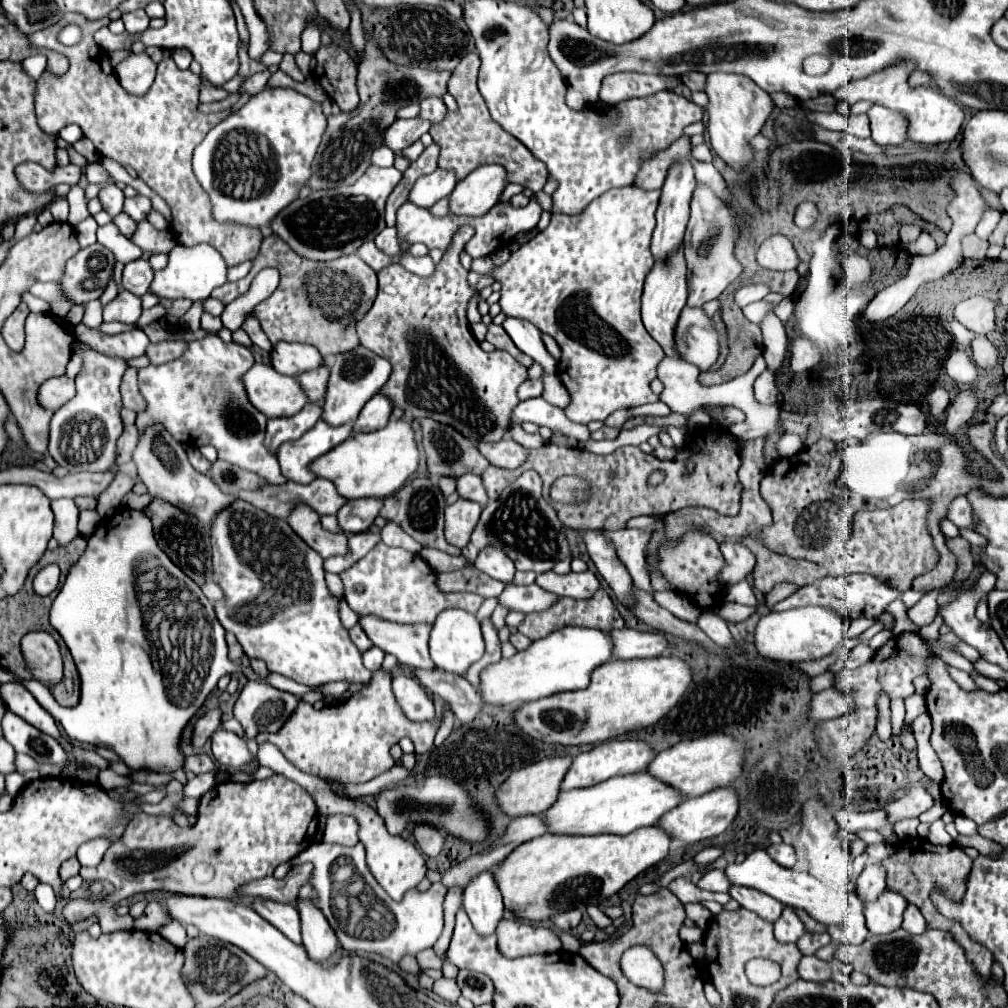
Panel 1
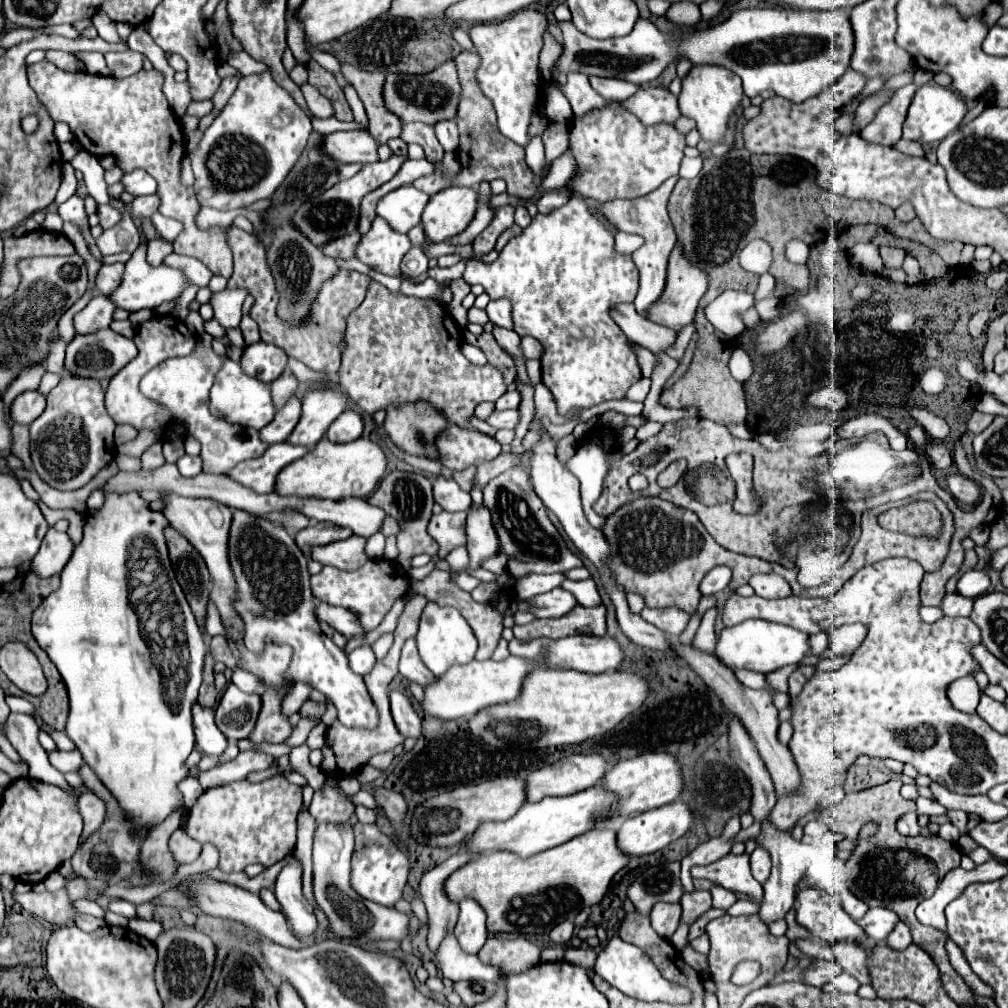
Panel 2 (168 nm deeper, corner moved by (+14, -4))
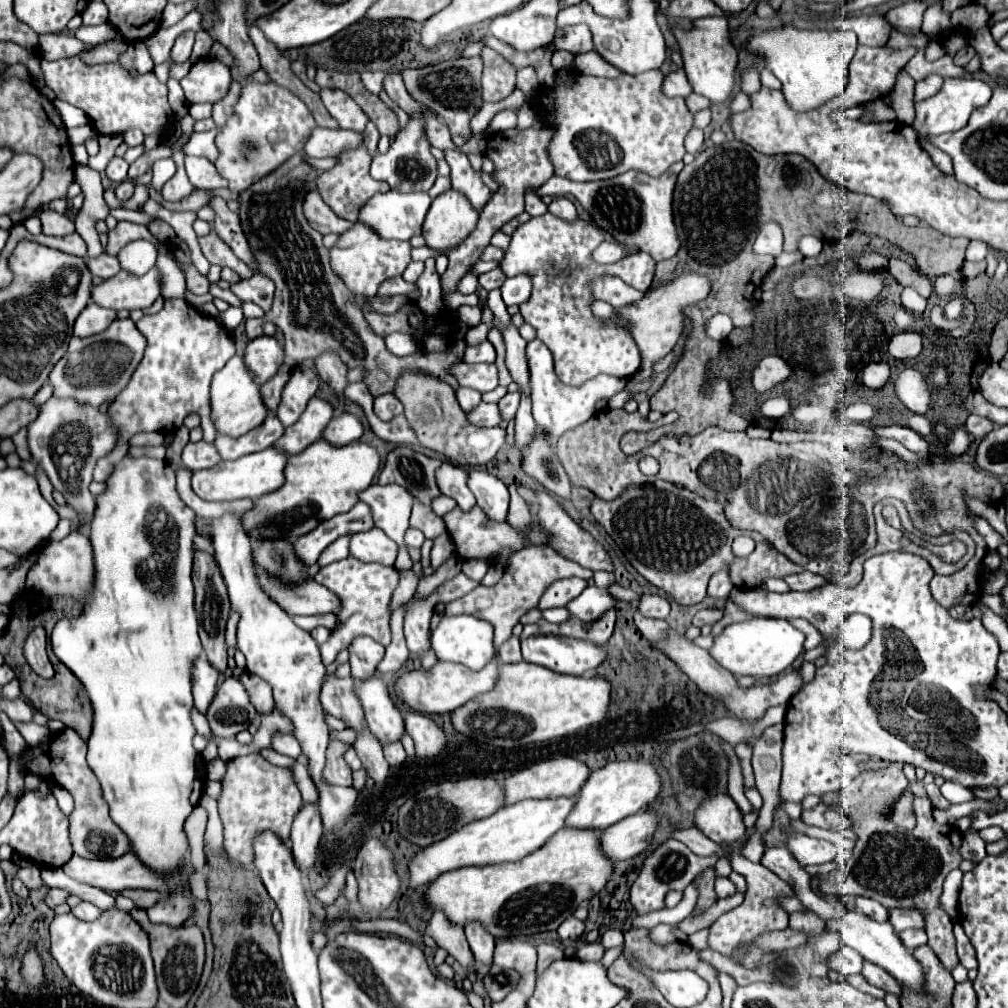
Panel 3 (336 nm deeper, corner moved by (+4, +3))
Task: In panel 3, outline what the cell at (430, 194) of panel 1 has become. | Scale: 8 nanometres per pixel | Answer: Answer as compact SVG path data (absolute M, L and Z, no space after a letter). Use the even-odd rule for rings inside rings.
M387 191L377 193L371 197L371 201L365 201L363 209L359 211L359 223L373 229L383 239L399 239L409 241L413 235L421 235L423 219L429 211L431 197L427 193L399 193L399 191Z

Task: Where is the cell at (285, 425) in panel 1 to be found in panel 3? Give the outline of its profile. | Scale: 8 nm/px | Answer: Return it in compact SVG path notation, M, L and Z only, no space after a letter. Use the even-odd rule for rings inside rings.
M297 365L291 371L291 379L287 381L281 393L281 401L277 407L279 421L285 427L293 425L299 419L299 415L305 411L307 401L317 393L317 389L319 389L317 373L311 367Z

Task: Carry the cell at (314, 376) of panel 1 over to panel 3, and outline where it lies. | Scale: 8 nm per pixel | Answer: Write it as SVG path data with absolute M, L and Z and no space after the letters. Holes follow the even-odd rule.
M281 365L279 371L275 373L275 377L271 377L271 381L261 385L261 389L263 389L263 405L267 405L267 409L271 409L271 413L275 413L275 409L279 405L281 391L283 391L285 383L291 377L291 369L293 367L289 367L289 365Z

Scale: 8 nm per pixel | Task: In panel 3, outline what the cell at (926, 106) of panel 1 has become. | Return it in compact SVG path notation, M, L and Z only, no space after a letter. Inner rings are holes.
M963 77L963 79L945 79L941 91L925 101L915 103L915 111L917 111L917 119L913 123L915 131L923 137L923 135L941 135L941 133L951 133L951 131L959 131L967 125L969 115L973 113L973 109L987 105L987 101L991 99L991 87L979 79L973 77Z

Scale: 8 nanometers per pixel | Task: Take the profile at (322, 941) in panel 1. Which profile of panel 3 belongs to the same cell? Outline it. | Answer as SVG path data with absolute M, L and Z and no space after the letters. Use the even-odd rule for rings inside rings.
M303 803L303 809L299 809L299 813L295 815L291 829L291 849L295 861L303 869L309 869L315 863L319 839L321 839L319 809L313 803Z

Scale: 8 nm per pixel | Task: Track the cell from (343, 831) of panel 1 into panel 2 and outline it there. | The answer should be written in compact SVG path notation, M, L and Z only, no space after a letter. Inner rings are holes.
M323 786L319 792L315 792L313 802L309 806L309 814L315 818L317 824L339 824L339 822L349 822L353 816L355 806L339 796L333 788Z

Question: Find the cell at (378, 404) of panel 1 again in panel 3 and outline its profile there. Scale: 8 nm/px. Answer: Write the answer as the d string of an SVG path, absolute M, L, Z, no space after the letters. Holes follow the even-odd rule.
M341 413L339 417L331 419L331 425L327 425L321 439L325 439L327 443L331 443L335 447L343 447L343 445L357 441L361 435L363 435L361 421L355 415Z

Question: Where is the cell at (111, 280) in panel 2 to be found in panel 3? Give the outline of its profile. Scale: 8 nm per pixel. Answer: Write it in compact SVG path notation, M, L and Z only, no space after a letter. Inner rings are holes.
M101 253L99 257L93 257L93 259L87 257L87 267L91 269L93 275L97 275L101 279L109 279L121 271L117 257L111 257L107 253Z

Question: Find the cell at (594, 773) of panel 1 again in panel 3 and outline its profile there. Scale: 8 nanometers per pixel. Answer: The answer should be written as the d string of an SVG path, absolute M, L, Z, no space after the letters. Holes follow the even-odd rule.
M557 757L549 761L535 763L523 771L517 771L515 775L507 777L503 781L503 793L505 793L505 805L513 805L523 799L549 799L549 797L573 797L579 793L583 783L589 777L589 767L583 761L577 761L573 757Z

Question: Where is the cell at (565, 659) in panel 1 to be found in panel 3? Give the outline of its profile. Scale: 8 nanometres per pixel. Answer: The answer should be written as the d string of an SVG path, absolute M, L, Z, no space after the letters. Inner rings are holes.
M437 661L431 669L415 669L415 671L407 671L403 673L397 681L395 681L395 691L399 695L399 699L413 711L417 713L451 713L455 707L467 703L471 697L477 697L481 693L487 693L493 689L495 681L497 681L497 669L499 669L499 661L491 661L489 665L485 665L481 671L469 671L465 665L459 663L445 663L445 661Z

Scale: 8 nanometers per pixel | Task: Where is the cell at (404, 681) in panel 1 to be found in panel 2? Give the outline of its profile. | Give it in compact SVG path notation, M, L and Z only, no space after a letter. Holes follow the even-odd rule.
M391 690L389 698L391 698L391 716L395 720L397 730L403 736L415 736L417 738L421 734L421 718L415 712L409 696L405 696L399 690Z

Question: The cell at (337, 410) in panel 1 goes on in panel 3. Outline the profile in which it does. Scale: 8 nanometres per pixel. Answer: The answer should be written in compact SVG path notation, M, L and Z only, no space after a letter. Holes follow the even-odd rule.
M313 397L307 403L307 409L299 417L299 421L295 425L289 425L283 437L273 447L283 449L283 453L287 455L301 453L321 437L331 417L333 417L333 407L327 401Z

